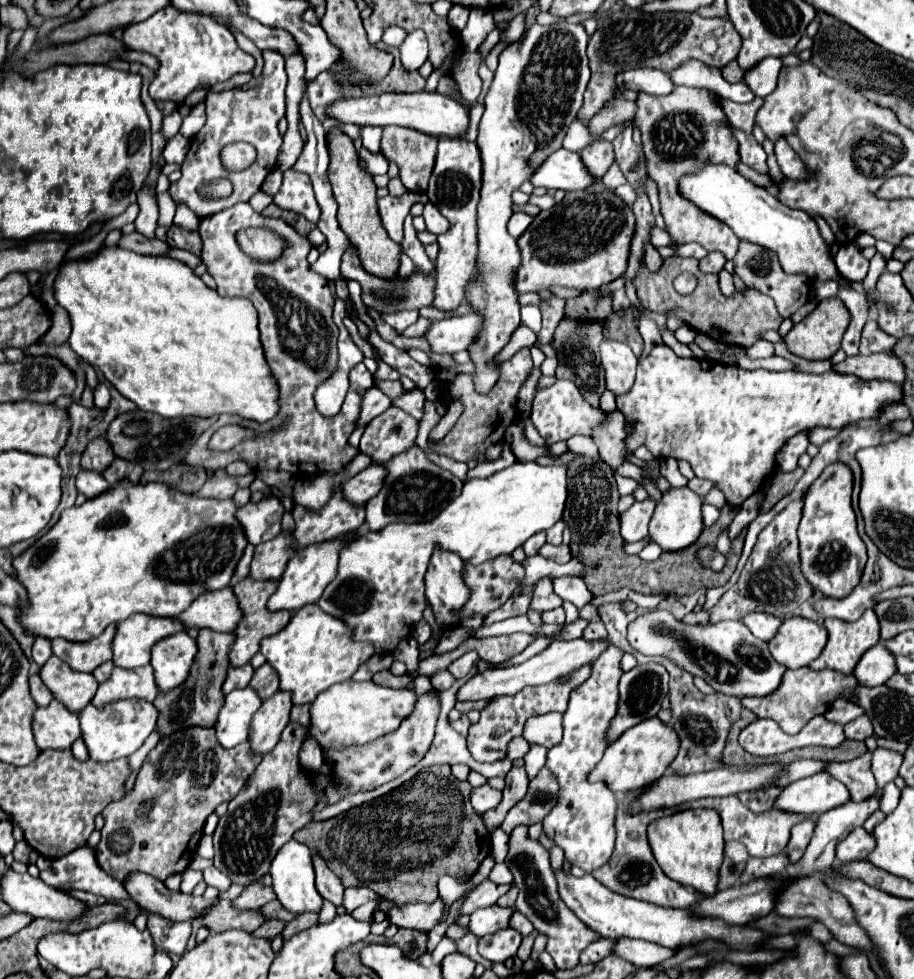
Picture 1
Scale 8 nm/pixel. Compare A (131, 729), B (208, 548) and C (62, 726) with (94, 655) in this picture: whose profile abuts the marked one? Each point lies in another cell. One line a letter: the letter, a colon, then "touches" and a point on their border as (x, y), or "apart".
A: apart
B: touches (81, 640)
C: apart

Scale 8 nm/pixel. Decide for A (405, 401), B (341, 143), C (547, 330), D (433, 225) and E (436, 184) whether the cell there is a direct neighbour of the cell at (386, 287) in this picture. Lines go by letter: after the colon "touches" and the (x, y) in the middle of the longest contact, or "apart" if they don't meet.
A: apart
B: touches (373, 274)
C: apart
D: apart
E: touches (434, 286)

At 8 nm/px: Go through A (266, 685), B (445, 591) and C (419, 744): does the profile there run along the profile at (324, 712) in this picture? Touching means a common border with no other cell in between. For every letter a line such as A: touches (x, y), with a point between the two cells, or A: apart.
A: apart
B: apart
C: touches (379, 736)

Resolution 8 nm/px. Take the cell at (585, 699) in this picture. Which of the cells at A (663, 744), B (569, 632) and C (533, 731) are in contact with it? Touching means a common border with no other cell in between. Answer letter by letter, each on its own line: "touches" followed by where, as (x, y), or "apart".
A: touches (601, 780)
B: apart
C: touches (562, 732)

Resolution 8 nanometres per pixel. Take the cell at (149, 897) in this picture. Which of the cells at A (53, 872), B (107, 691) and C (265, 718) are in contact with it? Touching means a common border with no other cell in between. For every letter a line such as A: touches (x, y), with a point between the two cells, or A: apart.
A: touches (126, 891)
B: apart
C: apart

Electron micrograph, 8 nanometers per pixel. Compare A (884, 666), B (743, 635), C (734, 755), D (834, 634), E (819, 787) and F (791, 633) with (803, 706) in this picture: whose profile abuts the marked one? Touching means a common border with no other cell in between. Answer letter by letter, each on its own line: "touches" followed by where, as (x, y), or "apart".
A: touches (857, 679)
B: touches (770, 693)
C: touches (752, 711)
D: touches (829, 669)
E: apart
F: touches (798, 667)

